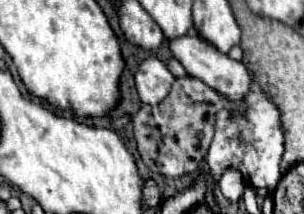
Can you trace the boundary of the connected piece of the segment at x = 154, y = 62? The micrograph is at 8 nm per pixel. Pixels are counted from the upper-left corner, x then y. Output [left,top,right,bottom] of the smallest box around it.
[135,57,175,105]

